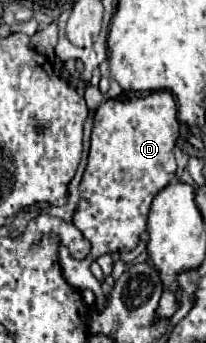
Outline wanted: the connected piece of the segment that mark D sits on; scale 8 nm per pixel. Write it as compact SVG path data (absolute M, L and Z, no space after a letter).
M152 92L132 100L106 100L94 114L92 146L88 166L80 184L80 208L74 214L74 226L92 244L88 258L76 260L60 256L66 282L74 288L90 288L96 294L94 308L102 312L104 294L100 282L92 276L90 264L110 252L134 250L146 232L146 218L152 198L176 176L174 146L178 140L176 102L170 92Z

